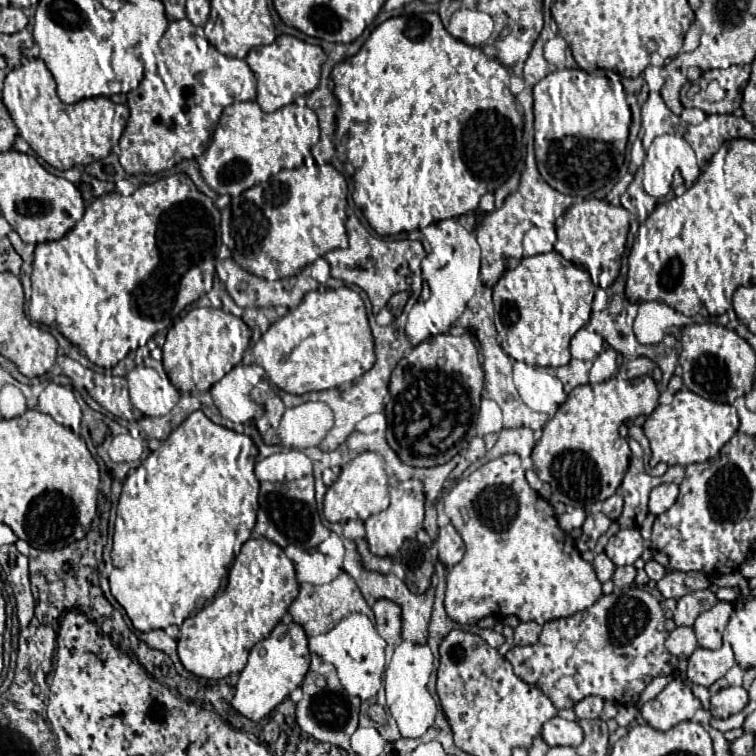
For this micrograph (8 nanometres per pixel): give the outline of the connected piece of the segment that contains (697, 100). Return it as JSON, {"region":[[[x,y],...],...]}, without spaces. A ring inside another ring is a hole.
{"region":[[[731,66],[727,70],[707,70],[699,78],[699,92],[691,98],[687,96],[687,90],[683,90],[683,104],[687,108],[701,108],[705,114],[733,114],[741,104],[741,92],[747,86],[749,72],[745,72],[741,66]],[[711,80],[717,80],[719,86],[725,90],[725,100],[721,102],[709,102],[705,98],[705,88]]]}

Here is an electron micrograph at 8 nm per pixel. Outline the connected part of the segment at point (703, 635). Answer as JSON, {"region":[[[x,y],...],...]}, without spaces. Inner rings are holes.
{"region":[[[717,602],[711,610],[699,614],[699,618],[693,624],[693,630],[701,648],[717,650],[721,646],[721,634],[729,622],[731,612],[733,606],[729,602]]]}

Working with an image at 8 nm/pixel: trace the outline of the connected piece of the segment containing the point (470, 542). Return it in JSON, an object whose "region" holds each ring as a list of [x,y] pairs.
{"region":[[[505,454],[487,462],[475,470],[469,478],[459,480],[443,496],[443,508],[465,540],[465,556],[447,574],[445,610],[457,624],[477,624],[485,616],[505,618],[515,614],[523,622],[537,622],[543,626],[549,620],[567,618],[575,612],[589,608],[601,598],[599,580],[591,562],[585,562],[575,548],[575,540],[569,532],[557,524],[557,514],[547,500],[543,500],[525,480],[521,458],[517,454]]]}

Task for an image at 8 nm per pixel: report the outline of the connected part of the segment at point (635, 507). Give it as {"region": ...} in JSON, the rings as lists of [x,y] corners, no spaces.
{"region":[[[629,438],[629,448],[631,448],[631,462],[627,468],[627,474],[621,482],[621,494],[623,494],[623,512],[619,516],[619,526],[621,528],[637,528],[643,524],[647,516],[647,502],[649,502],[649,492],[663,482],[675,482],[679,484],[685,476],[683,466],[671,466],[663,476],[653,478],[645,472],[643,468],[643,450],[637,440]]]}

